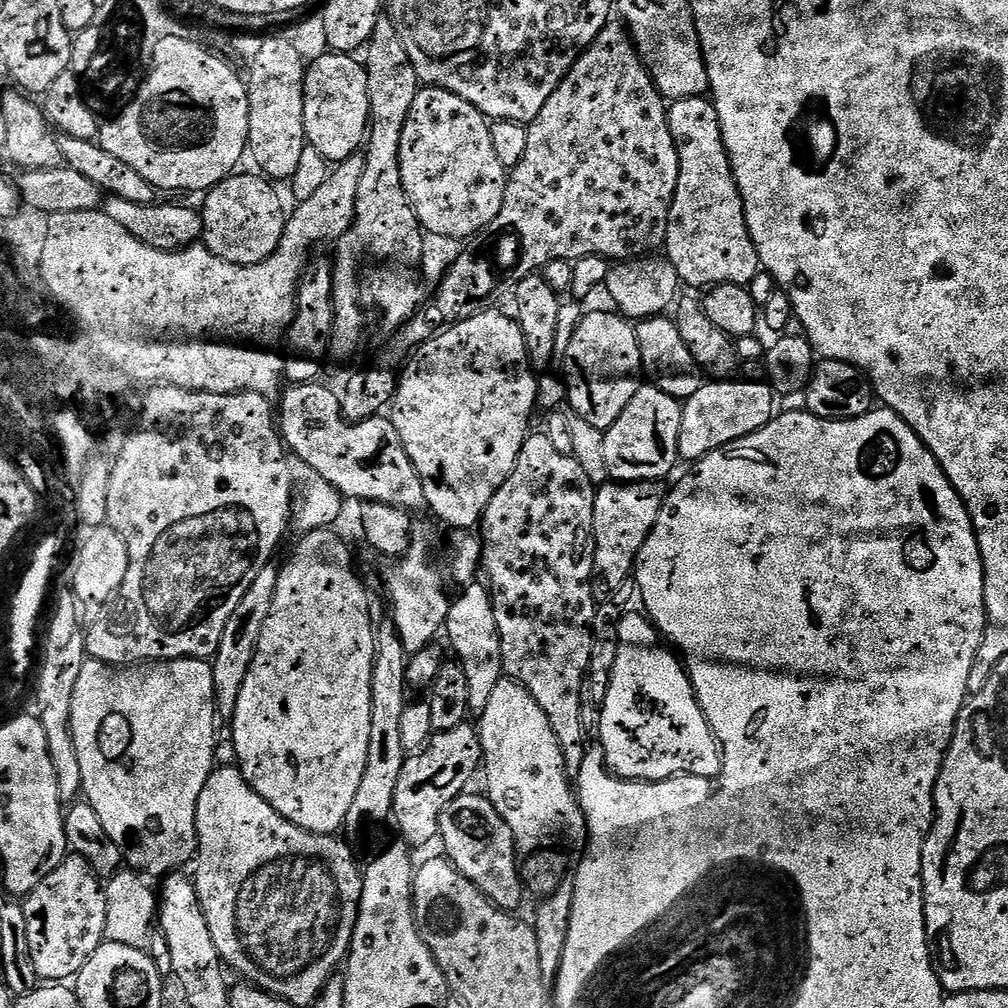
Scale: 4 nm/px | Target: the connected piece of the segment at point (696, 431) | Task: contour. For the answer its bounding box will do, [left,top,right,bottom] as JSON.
[678,378,774,462]

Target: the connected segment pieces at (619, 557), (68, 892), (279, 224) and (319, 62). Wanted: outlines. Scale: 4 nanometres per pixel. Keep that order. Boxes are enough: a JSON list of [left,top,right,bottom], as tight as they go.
[[592,482,666,590],[23,854,107,982],[203,174,286,264],[304,50,371,162]]

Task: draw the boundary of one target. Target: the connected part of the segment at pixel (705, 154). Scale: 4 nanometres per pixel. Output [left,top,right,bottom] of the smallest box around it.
[664,96,762,289]

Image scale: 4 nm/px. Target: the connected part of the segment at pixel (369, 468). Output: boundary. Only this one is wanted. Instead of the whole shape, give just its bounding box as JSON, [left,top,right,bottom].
[278,383,424,509]

